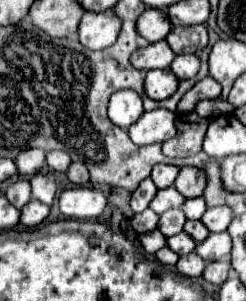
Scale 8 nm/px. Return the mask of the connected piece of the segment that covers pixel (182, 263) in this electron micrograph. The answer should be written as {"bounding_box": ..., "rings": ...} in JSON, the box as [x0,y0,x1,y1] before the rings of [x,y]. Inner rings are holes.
{"bounding_box":[176,253,206,277],"rings":[[[188,253],[188,255],[182,255],[180,261],[176,263],[178,271],[186,277],[200,277],[204,267],[206,267],[206,261],[198,255],[198,253]]]}

